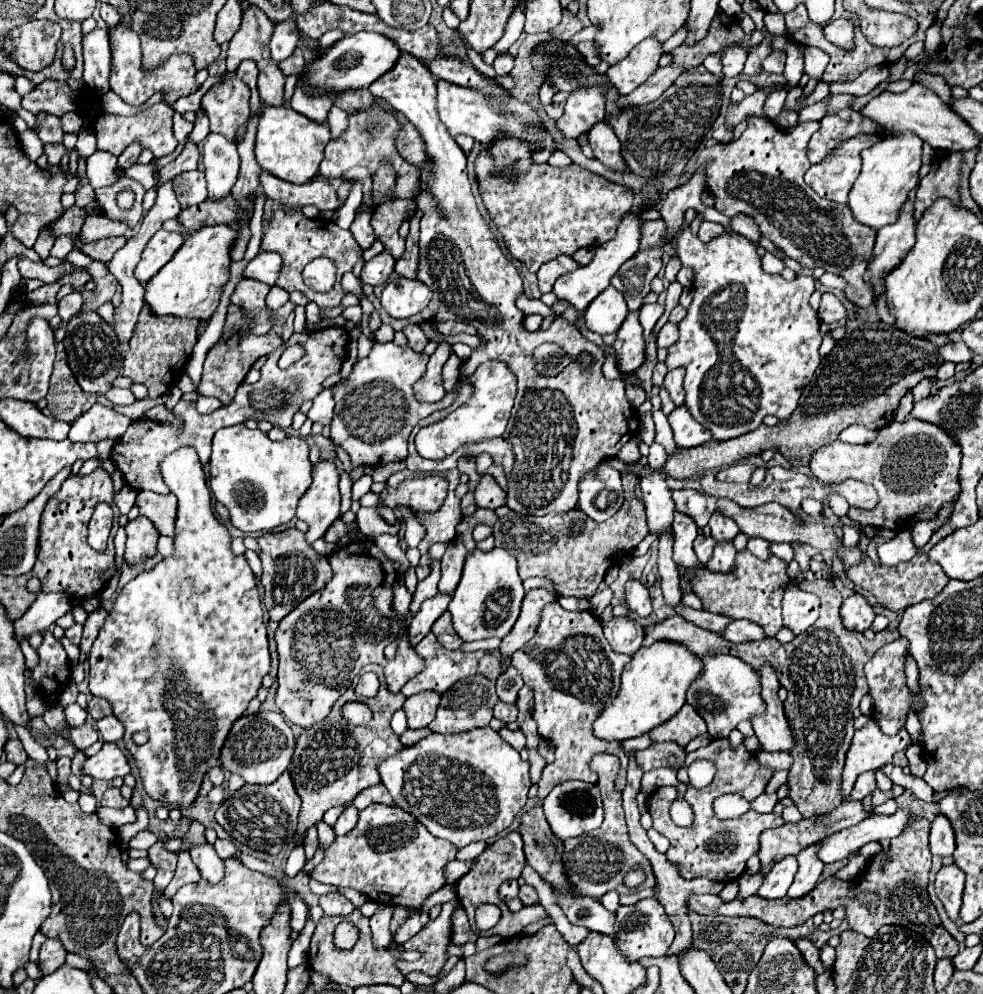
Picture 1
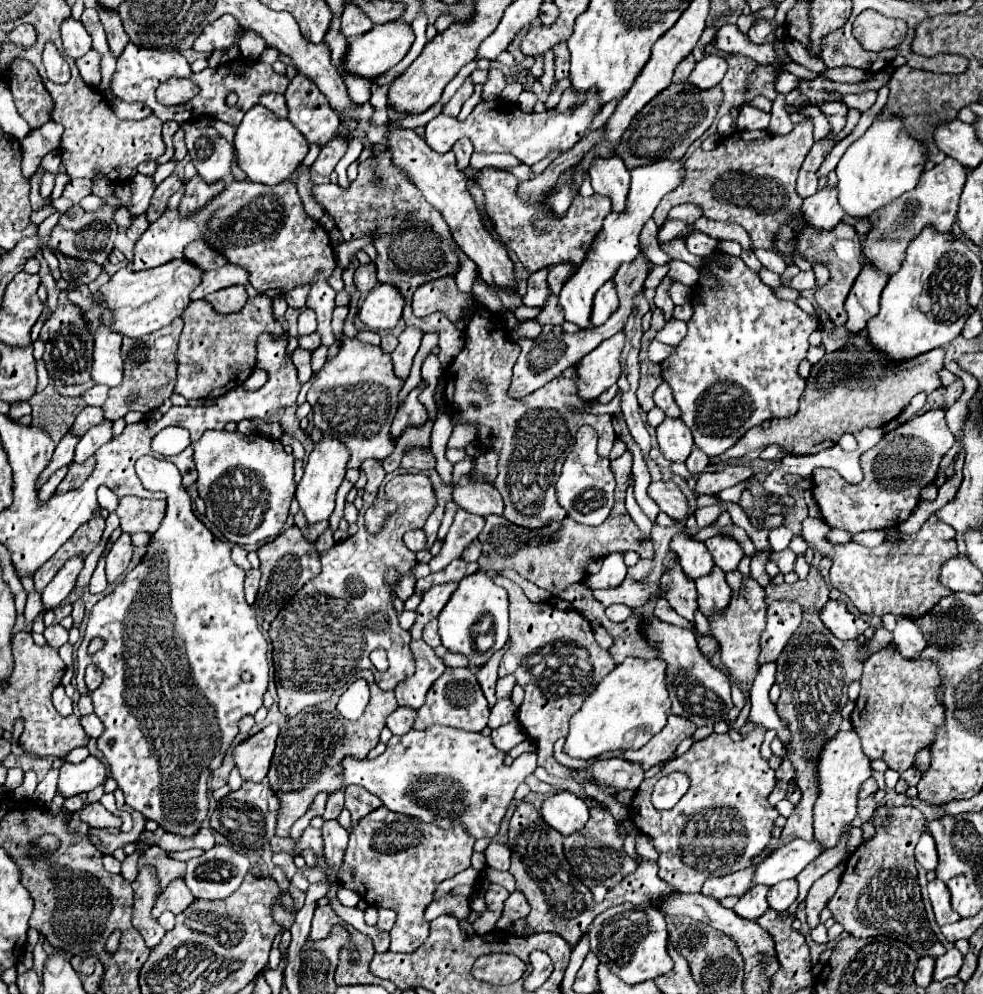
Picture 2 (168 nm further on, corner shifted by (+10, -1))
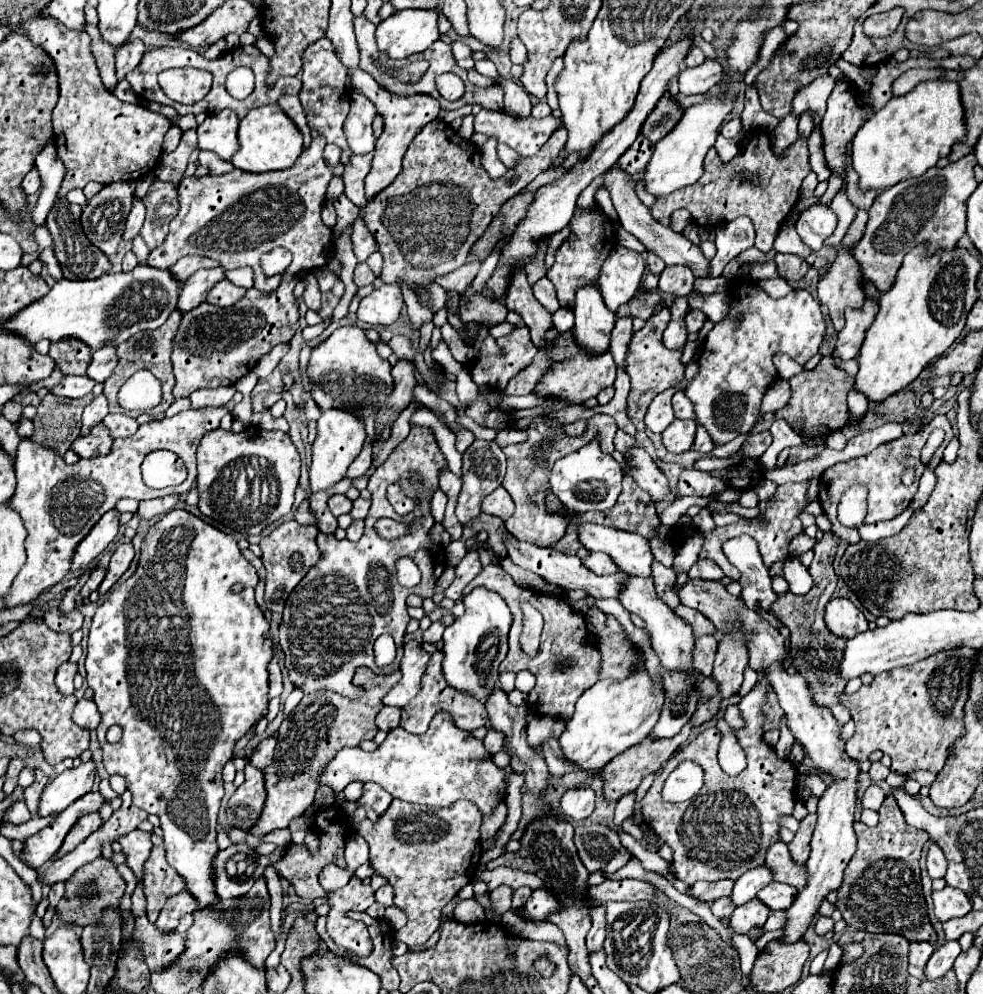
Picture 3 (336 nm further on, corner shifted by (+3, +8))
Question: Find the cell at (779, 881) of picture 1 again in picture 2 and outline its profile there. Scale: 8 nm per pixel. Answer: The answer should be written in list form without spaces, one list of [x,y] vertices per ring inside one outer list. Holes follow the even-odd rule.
[[[758,884],[758,888],[750,888],[734,906],[734,912],[746,920],[756,920],[760,918],[766,910],[766,890],[770,888],[762,888],[762,884]]]

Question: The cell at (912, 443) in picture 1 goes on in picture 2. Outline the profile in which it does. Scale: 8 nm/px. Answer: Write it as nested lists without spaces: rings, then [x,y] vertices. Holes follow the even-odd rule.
[[[936,408],[916,414],[910,422],[904,422],[892,432],[886,432],[874,448],[866,450],[860,456],[864,480],[856,486],[848,484],[832,468],[814,468],[812,492],[826,524],[848,530],[850,534],[900,526],[918,506],[920,490],[936,480],[938,464],[954,442],[956,438],[948,430],[944,410]]]

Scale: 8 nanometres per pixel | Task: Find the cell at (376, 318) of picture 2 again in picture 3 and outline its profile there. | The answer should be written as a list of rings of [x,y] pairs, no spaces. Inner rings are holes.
[[[381,285],[371,295],[361,299],[357,309],[357,319],[369,325],[381,327],[391,325],[399,319],[403,307],[403,297],[397,285]]]

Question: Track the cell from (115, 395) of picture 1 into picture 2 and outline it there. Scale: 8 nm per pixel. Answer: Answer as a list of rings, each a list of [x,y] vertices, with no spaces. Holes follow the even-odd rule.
[[[96,384],[94,388],[90,388],[86,394],[82,394],[84,402],[88,406],[102,406],[106,402],[106,396],[108,396],[108,386],[102,386],[102,384]]]

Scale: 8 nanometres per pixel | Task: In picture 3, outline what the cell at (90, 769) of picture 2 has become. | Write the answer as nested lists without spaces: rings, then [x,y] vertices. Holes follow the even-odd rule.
[[[87,761],[77,769],[67,769],[45,785],[39,801],[39,817],[57,815],[67,809],[75,799],[91,791],[95,779],[95,761]]]

